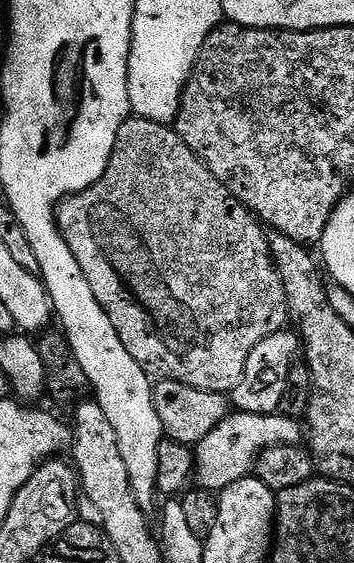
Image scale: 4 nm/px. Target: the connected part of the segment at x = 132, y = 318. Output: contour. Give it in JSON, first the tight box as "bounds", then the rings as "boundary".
{"bounds":[57,115,290,393],"boundary":[[[130,115],[129,119],[119,126],[119,134],[115,138],[115,150],[109,159],[107,170],[99,182],[95,182],[87,190],[76,192],[74,196],[66,196],[60,201],[57,209],[57,225],[71,246],[71,254],[83,266],[83,274],[87,274],[87,282],[91,282],[91,291],[99,298],[99,306],[111,318],[111,326],[115,326],[115,334],[127,346],[127,354],[139,362],[139,366],[154,377],[162,380],[174,380],[187,386],[197,387],[201,391],[232,393],[245,373],[247,358],[251,358],[251,350],[263,342],[271,334],[282,331],[290,323],[287,294],[283,290],[283,282],[279,278],[279,270],[273,261],[269,249],[269,238],[256,216],[211,174],[209,167],[200,160],[183,142],[183,138],[169,124],[151,122],[142,116]]]}

